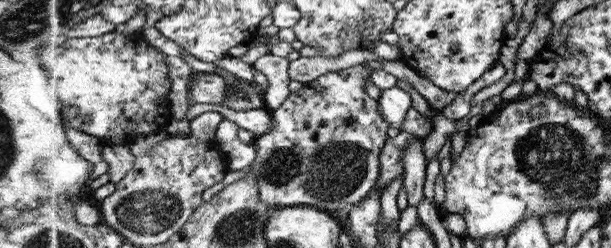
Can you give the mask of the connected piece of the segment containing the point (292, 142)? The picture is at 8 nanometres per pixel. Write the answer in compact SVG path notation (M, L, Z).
M367 63L363 64L363 66L353 66L353 68L347 68L347 70L329 72L329 74L320 76L311 82L304 83L299 90L292 92L281 108L273 110L272 115L274 118L274 129L267 135L260 136L259 140L255 143L258 147L258 158L256 162L248 169L244 169L239 172L229 171L228 176L225 177L225 180L221 184L212 186L211 189L207 189L204 196L206 203L217 198L220 190L224 186L229 186L234 182L240 181L249 173L255 173L258 176L258 181L260 182L260 187L262 190L261 198L273 206L274 209L283 207L309 206L330 212L349 208L349 206L355 205L356 202L359 202L367 197L371 190L375 188L377 180L379 180L383 148L385 143L389 141L389 130L393 130L393 124L388 122L383 113L381 114L380 99L375 99L368 94L367 86L368 81L370 80L371 72L372 69L369 68Z

